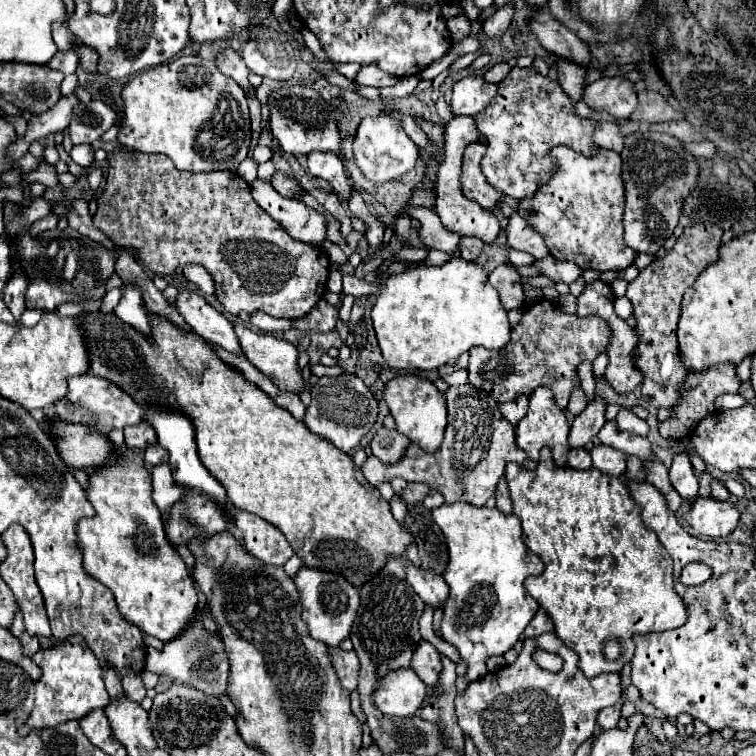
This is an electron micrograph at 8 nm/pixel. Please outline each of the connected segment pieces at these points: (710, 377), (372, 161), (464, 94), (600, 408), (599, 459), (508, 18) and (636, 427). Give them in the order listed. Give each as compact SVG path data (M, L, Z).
M715 366L713 370L701 370L701 374L689 374L683 388L681 388L681 400L677 404L675 410L675 416L661 422L659 426L659 434L663 438L681 438L685 434L691 434L693 432L693 426L697 426L697 422L701 422L701 418L713 414L715 410L715 398L719 394L725 394L725 392L737 392L739 386L741 386L741 380L737 376L737 366Z
M365 116L357 136L355 136L355 160L361 172L371 180L371 182L389 182L389 180L399 180L405 172L409 172L419 156L417 144L407 136L403 130L403 124L393 118L393 116Z
M481 74L465 76L453 86L451 110L455 116L477 116L495 98L497 86L485 82Z
M595 396L593 402L589 402L585 410L579 416L575 416L569 432L569 446L571 448L585 446L593 436L597 436L597 432L603 428L605 422L607 422L605 402L599 396Z
M605 444L595 446L591 450L591 458L593 458L593 466L601 472L607 472L609 476L621 476L625 472L627 454L623 454L613 446L605 446Z
M509 2L505 4L501 10L497 10L495 14L491 14L487 20L485 20L485 32L489 38L495 38L495 36L501 36L513 22L513 16L515 16L515 6Z
M621 408L619 414L615 416L615 420L617 420L617 426L621 430L629 430L629 432L635 432L639 436L647 436L647 432L649 432L647 422L641 420L641 418L637 418L631 408Z

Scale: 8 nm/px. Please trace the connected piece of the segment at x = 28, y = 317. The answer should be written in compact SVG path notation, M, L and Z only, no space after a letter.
M27 308L21 316L20 323L27 327L33 327L39 322L44 312L45 311L43 310L35 310Z

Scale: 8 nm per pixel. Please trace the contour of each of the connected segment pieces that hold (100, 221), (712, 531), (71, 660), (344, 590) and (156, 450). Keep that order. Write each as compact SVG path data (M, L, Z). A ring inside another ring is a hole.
M117 150L117 152L109 152L107 154L107 160L109 160L109 168L107 168L107 186L103 190L103 194L99 196L97 200L97 212L93 216L93 222L95 226L117 246L131 246L137 250L137 258L143 260L143 264L159 274L159 276L171 276L173 274L173 266L185 266L185 264L201 264L209 270L209 274L213 276L215 280L215 286L217 286L217 292L215 296L219 298L219 302L223 304L223 308L237 316L239 312L255 312L255 310L261 310L273 318L287 318L287 320L297 320L297 318L303 318L311 312L311 308L323 298L323 292L327 288L327 278L329 278L329 256L325 250L321 250L319 246L311 246L311 244L303 244L303 242L297 242L293 240L279 222L275 222L269 214L263 212L263 208L253 200L253 196L249 194L249 186L247 182L235 174L235 172L181 172L173 166L173 162L169 162L169 158L165 158L163 154L141 154L137 150Z
M697 498L685 520L709 538L729 536L739 524L739 510L731 502L717 502L713 498Z
M67 640L47 650L41 648L31 660L41 668L43 674L41 680L35 684L35 708L25 726L19 728L21 736L29 732L39 732L41 728L53 728L69 720L81 720L89 712L109 706L111 696L105 690L99 660L85 642Z
M301 568L295 576L295 586L301 592L303 604L303 620L309 626L309 632L315 640L325 642L327 646L339 646L345 638L351 636L351 626L359 608L359 590L353 588L345 578L323 572L323 570L309 570Z
M153 444L143 452L143 460L149 466L157 466L157 464L163 464L169 460L169 452L165 452L159 444Z

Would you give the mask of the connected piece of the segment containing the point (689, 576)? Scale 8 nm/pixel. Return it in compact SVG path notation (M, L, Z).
M693 562L693 564L689 564L689 566L683 568L683 572L681 572L681 582L687 584L687 586L689 586L689 584L701 584L701 582L705 582L709 576L711 576L709 566L705 566L705 564L701 564L701 562Z

